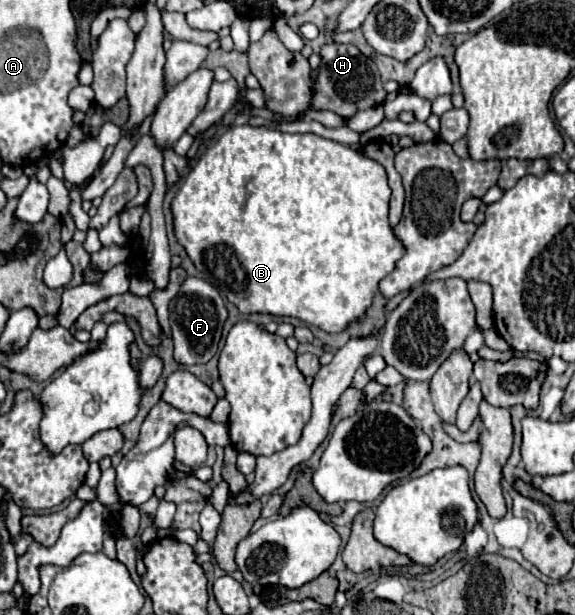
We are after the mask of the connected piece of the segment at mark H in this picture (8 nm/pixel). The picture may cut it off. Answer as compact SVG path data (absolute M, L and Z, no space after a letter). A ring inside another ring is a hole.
M329 43L321 51L321 65L317 71L317 77L313 81L313 97L311 97L311 109L313 111L323 111L329 109L343 119L349 119L361 109L369 109L375 103L383 103L385 99L385 89L379 77L379 71L375 63L365 57L355 45L343 45L343 43Z

